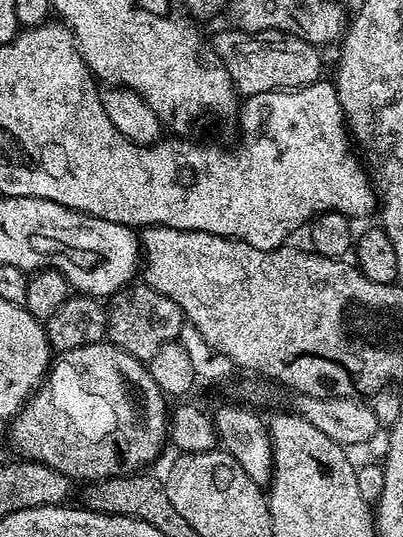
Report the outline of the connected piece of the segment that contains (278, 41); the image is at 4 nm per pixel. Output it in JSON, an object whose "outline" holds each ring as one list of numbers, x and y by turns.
{"outline":[[226,27,209,45,215,48,218,64,225,67,235,85,236,93,244,98,262,93,276,93,278,89,301,89,324,76,320,50,297,35,281,31,245,33,242,29]]}

